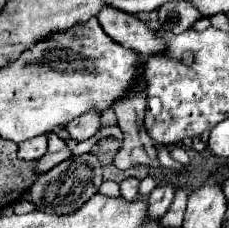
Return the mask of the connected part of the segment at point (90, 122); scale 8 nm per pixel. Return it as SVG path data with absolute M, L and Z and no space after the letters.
M89 110L89 112L81 114L79 118L71 120L65 128L67 128L67 132L69 132L71 138L75 138L75 140L87 140L87 138L91 138L101 128L101 124L99 124L99 112L97 110Z

